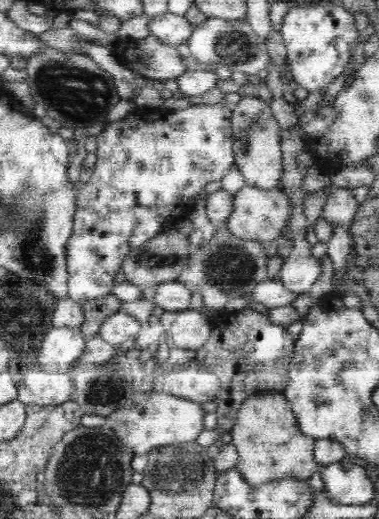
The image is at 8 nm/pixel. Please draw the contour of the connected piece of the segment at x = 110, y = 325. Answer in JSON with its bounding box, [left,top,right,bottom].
[99,312,141,346]

